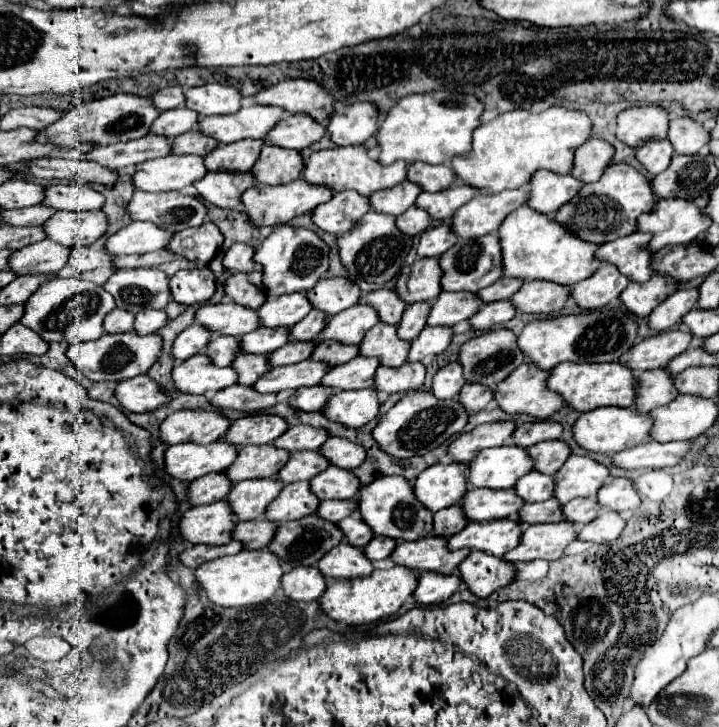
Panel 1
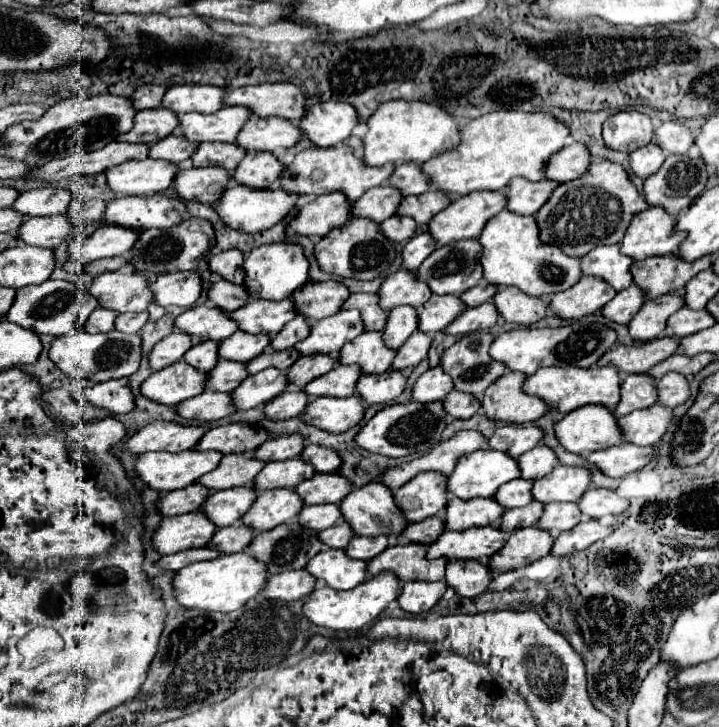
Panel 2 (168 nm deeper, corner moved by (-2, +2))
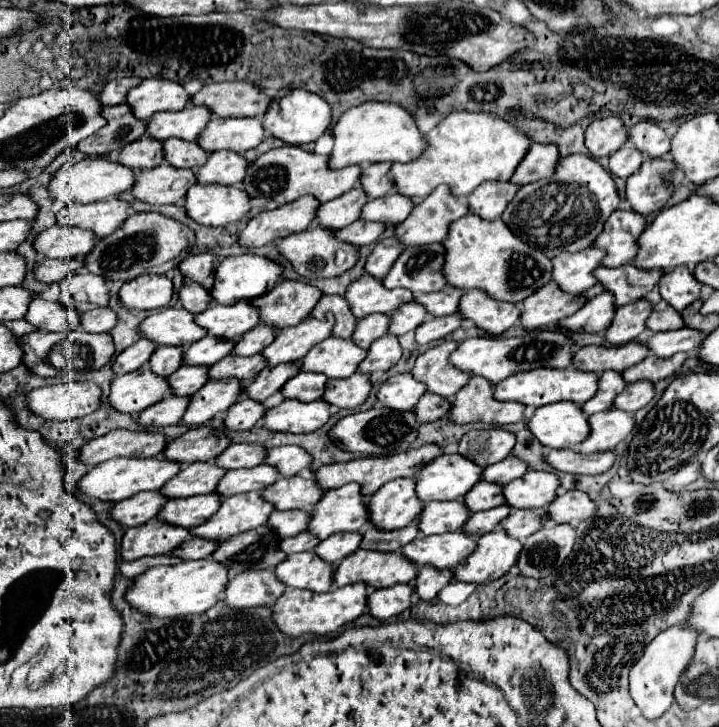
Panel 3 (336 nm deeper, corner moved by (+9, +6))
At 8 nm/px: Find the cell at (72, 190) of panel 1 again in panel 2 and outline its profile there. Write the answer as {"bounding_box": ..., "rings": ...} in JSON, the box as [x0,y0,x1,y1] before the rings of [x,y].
{"bounding_box":[13,188,73,216],"rings":[[[39,188],[23,192],[15,204],[13,210],[25,214],[25,216],[53,216],[53,214],[65,214],[69,210],[73,194],[67,188]]]}

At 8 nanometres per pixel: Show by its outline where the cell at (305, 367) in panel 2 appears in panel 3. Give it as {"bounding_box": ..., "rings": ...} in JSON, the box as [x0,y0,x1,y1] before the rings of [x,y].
{"bounding_box":[242,362,300,402],"rings":[[[294,362],[280,364],[280,366],[266,366],[250,384],[244,386],[242,394],[250,396],[256,402],[264,402],[268,396],[278,392],[294,376],[294,368],[298,368],[298,366],[300,366],[300,362],[296,366],[294,366]]]}

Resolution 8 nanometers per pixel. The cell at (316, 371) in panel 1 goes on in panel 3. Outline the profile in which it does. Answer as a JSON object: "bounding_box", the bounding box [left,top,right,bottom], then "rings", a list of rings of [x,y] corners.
{"bounding_box":[182,380,244,426],"rings":[[[218,380],[218,382],[206,382],[196,394],[190,396],[188,410],[184,412],[182,424],[186,426],[202,426],[210,418],[214,418],[220,412],[226,412],[236,398],[242,394],[244,382],[240,380]]]}

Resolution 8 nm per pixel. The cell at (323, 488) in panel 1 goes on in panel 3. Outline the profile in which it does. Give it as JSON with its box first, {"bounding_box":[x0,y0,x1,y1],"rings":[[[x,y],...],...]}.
{"bounding_box":[264,476,324,510],"rings":[[[300,476],[278,478],[272,486],[264,488],[264,500],[272,502],[278,510],[304,510],[304,506],[314,506],[324,494],[314,480],[302,480]]]}

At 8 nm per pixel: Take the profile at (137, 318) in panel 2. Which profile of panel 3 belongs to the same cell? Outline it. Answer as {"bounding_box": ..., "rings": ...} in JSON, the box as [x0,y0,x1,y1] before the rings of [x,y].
{"bounding_box":[80,308,118,332],"rings":[[[110,308],[100,310],[88,310],[80,316],[80,326],[86,332],[108,332],[116,326],[118,316]]]}

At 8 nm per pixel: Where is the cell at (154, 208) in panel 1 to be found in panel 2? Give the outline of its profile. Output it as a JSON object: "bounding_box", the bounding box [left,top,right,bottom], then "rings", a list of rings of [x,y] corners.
{"bounding_box":[105,194,189,230],"rings":[[[163,194],[155,196],[121,196],[107,204],[105,218],[131,230],[171,228],[189,218],[189,210],[181,198]]]}

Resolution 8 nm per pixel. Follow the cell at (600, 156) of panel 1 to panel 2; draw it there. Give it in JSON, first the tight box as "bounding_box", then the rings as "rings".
{"bounding_box":[547,142,591,182],"rings":[[[573,142],[551,156],[547,162],[547,176],[557,182],[571,182],[575,178],[581,178],[589,170],[591,154],[587,154],[587,146],[583,142]]]}

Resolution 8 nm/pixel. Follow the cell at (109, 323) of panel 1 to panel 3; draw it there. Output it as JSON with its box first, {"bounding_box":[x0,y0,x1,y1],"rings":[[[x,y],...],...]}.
{"bounding_box":[24,296,80,332],"rings":[[[40,296],[32,298],[32,304],[28,306],[28,314],[24,316],[24,320],[36,326],[38,330],[46,332],[64,332],[80,326],[80,314],[70,312],[58,302],[46,302]]]}

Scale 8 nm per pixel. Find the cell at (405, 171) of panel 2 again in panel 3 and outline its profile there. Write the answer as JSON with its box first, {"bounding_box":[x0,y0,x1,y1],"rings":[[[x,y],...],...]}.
{"bounding_box":[360,162,394,200],"rings":[[[378,162],[378,164],[370,164],[368,168],[362,170],[360,184],[370,200],[386,196],[388,192],[394,190],[392,178],[390,178],[390,166],[392,164],[388,164],[388,162]]]}

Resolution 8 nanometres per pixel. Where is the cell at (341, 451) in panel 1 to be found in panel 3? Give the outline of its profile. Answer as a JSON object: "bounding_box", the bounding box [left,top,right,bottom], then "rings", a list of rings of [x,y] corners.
{"bounding_box":[264,446,312,476],"rings":[[[278,446],[268,450],[268,458],[264,458],[268,466],[276,466],[280,476],[296,476],[302,468],[308,468],[312,458],[300,446]]]}

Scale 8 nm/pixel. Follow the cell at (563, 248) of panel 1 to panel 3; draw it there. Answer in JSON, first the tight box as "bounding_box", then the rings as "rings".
{"bounding_box":[444,214,552,304],"rings":[[[476,214],[458,218],[448,228],[444,250],[444,278],[460,290],[478,288],[500,302],[520,304],[526,296],[550,282],[552,262],[540,250],[518,240],[500,218],[482,220]]]}

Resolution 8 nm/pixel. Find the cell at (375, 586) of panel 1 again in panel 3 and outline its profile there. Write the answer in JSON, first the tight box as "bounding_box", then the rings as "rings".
{"bounding_box":[272,582,366,638],"rings":[[[356,582],[348,584],[324,594],[312,594],[308,590],[296,590],[286,588],[286,592],[272,604],[272,624],[292,638],[298,638],[302,634],[330,634],[338,628],[354,622],[364,610],[366,610],[366,584]]]}

